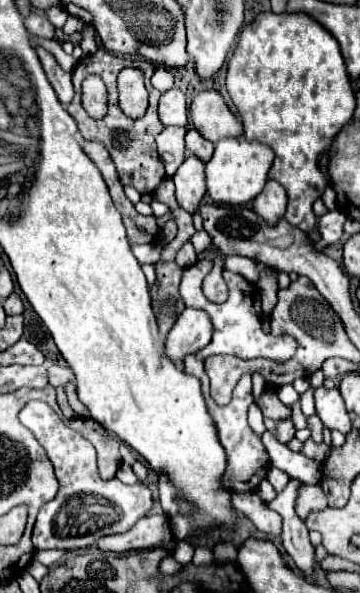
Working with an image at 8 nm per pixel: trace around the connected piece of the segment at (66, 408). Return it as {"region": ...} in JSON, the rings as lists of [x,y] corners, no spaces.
{"region":[[[60,387],[60,389],[56,389],[56,395],[58,395],[58,407],[60,407],[62,415],[64,415],[66,419],[76,417],[76,413],[70,409],[70,405],[68,405],[68,401],[66,401],[66,393],[64,393],[64,389],[62,389],[62,387]]]}

